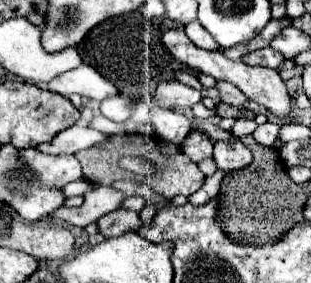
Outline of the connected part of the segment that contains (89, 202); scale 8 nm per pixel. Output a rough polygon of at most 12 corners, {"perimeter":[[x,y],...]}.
{"perimeter":[[89,184],[85,202],[61,206],[51,214],[85,228],[117,210],[125,194]]}

